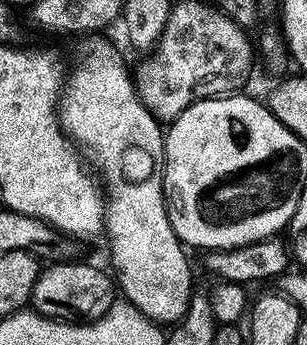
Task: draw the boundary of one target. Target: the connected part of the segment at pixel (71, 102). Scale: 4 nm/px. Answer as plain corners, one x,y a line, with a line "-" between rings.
95,32
81,35
77,39
79,41
76,46
85,59
75,70
71,84
69,81
59,99
59,123
67,137
102,167
101,179
104,181
106,195
104,232
107,237
110,235
110,256
118,271
116,284
121,295
122,292
126,295
123,296
125,303
131,304
141,316
153,320
159,326
174,326
190,309
192,291
190,292
190,264
182,253
182,241
173,232
163,192
163,161
166,158
164,128
143,106
123,56
104,36
106,35
103,33

